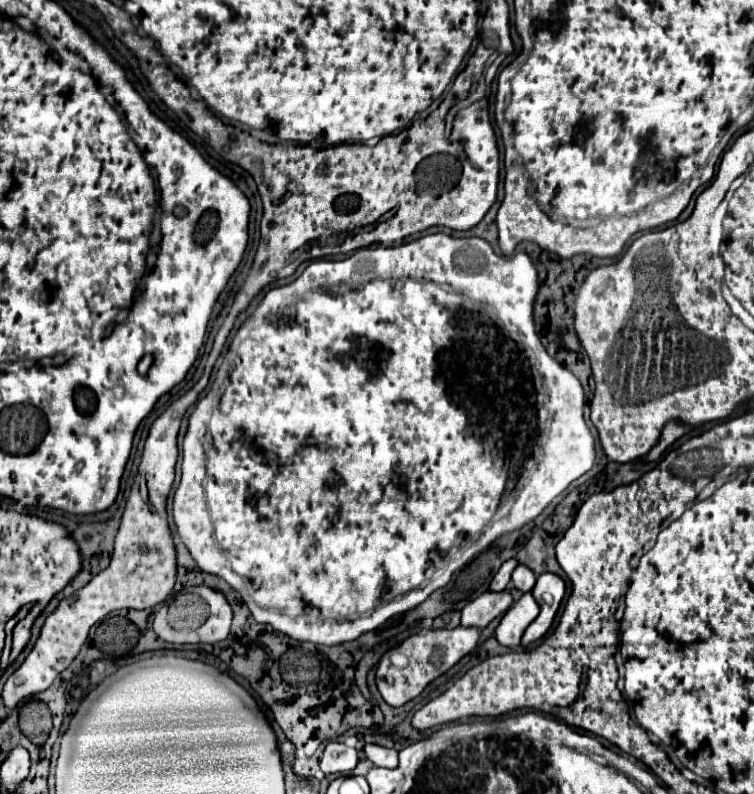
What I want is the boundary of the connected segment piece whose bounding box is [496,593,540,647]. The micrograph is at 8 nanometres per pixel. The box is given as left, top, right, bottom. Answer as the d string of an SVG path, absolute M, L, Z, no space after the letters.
M524 593L500 619L500 625L496 627L498 643L504 647L518 647L522 633L538 617L538 613L540 607L534 601L532 593Z

